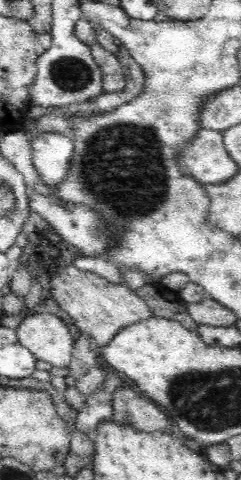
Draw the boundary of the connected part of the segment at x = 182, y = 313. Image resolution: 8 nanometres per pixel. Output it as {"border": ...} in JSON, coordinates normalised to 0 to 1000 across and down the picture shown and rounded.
{"border":[[[664,588],[606,592],[552,606],[618,633],[639,660],[730,665],[797,690],[830,679],[776,648],[776,629],[747,617],[743,606],[705,604]]]}

